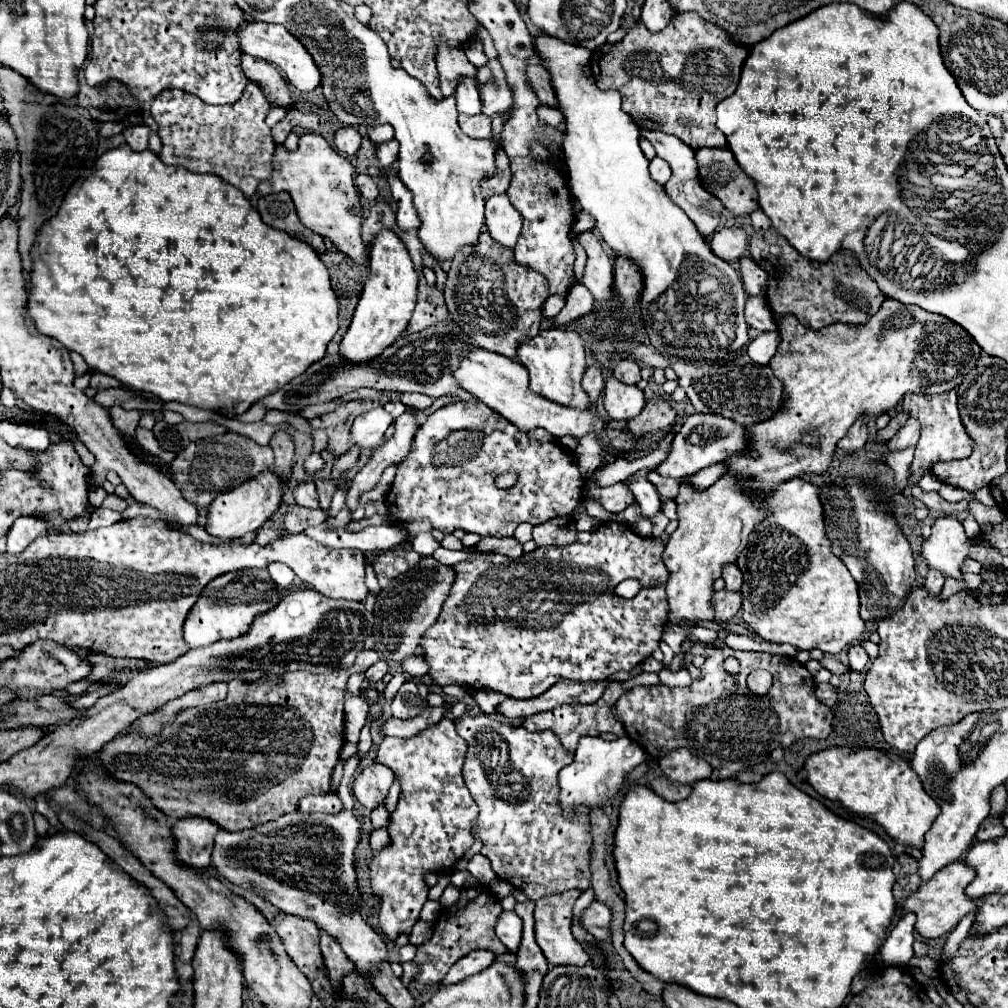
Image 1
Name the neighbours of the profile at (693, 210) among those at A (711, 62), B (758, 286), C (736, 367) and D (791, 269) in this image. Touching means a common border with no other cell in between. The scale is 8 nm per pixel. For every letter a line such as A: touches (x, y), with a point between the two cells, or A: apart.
A: touches (671, 134)
B: apart
C: apart
D: apart

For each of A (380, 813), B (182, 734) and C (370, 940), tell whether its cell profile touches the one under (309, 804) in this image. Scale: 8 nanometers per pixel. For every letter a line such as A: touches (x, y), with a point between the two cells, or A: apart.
A: apart
B: touches (309, 795)
C: touches (313, 812)

